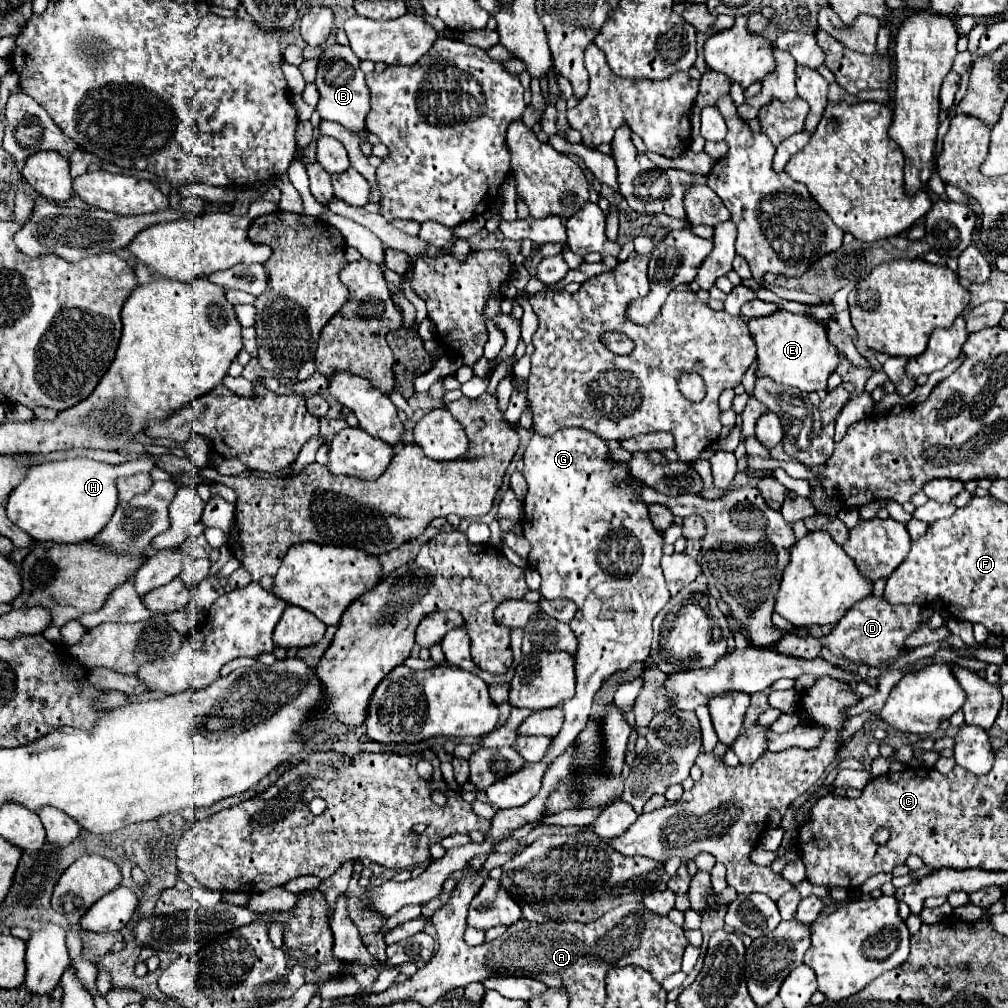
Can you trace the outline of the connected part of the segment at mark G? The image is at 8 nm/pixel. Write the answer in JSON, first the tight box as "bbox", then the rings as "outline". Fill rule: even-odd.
{"bbox":[486,429,670,809],"outline":[[[560,429],[550,437],[534,435],[526,453],[524,453],[524,479],[528,483],[528,495],[524,499],[524,517],[522,531],[530,541],[530,567],[534,567],[540,577],[540,593],[544,599],[552,597],[568,597],[576,603],[578,611],[570,621],[572,631],[578,639],[576,651],[576,695],[562,705],[564,709],[564,725],[560,733],[552,739],[546,757],[538,763],[528,763],[522,769],[498,779],[494,785],[486,789],[488,803],[496,809],[522,807],[530,799],[536,797],[542,787],[542,777],[550,767],[550,761],[556,761],[568,745],[576,739],[576,735],[584,729],[590,707],[596,691],[602,681],[616,671],[626,671],[636,661],[646,661],[650,655],[652,643],[652,619],[664,609],[670,599],[666,581],[662,577],[662,547],[664,535],[654,529],[648,513],[648,505],[638,497],[638,489],[642,483],[630,477],[628,461],[616,461],[610,457],[608,443],[590,433],[588,429]]]}

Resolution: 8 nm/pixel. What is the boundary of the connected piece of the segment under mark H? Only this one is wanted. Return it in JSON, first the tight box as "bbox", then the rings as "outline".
{"bbox":[6,454,157,543],"outline":[[[150,454],[119,465],[76,457],[64,461],[50,461],[34,465],[26,471],[26,477],[16,485],[6,503],[6,513],[14,525],[28,533],[36,541],[56,543],[80,543],[94,539],[100,529],[106,527],[118,505],[116,479],[120,475],[150,472],[157,466]]]}

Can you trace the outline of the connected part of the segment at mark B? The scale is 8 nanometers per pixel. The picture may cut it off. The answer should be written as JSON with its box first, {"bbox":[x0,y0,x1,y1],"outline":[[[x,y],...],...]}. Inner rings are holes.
{"bbox":[316,43,370,133],"outline":[[[336,43],[324,49],[318,65],[316,85],[320,91],[316,111],[320,113],[322,119],[340,123],[344,129],[352,133],[360,133],[366,129],[366,117],[370,113],[370,89],[364,81],[364,73],[360,71],[360,59],[352,53],[350,47]]]}

